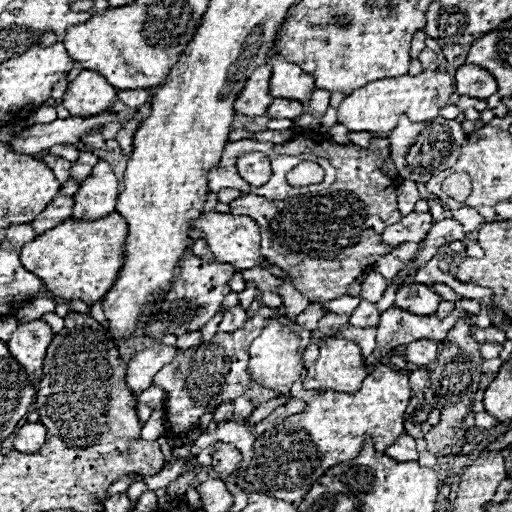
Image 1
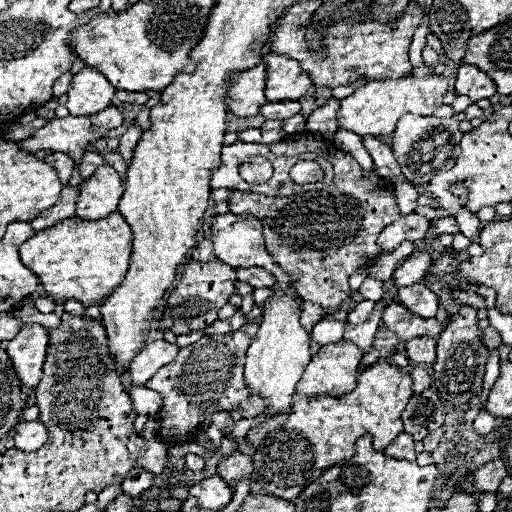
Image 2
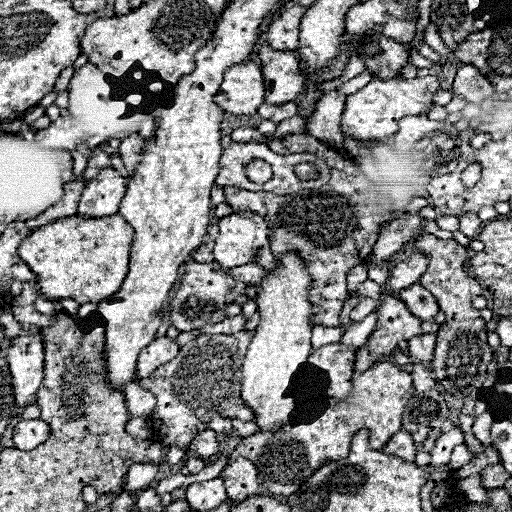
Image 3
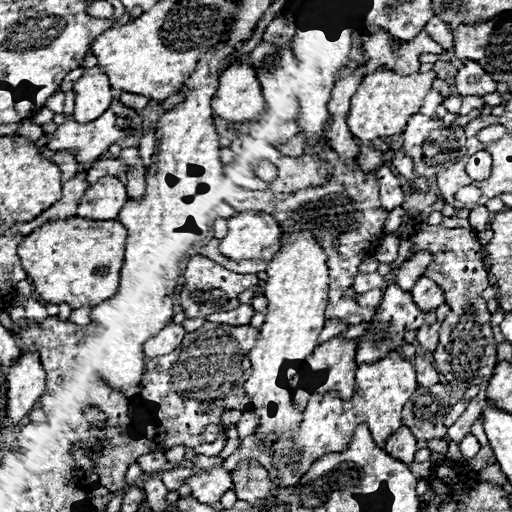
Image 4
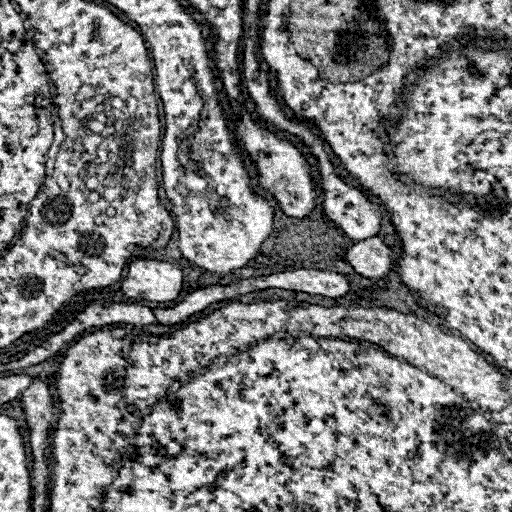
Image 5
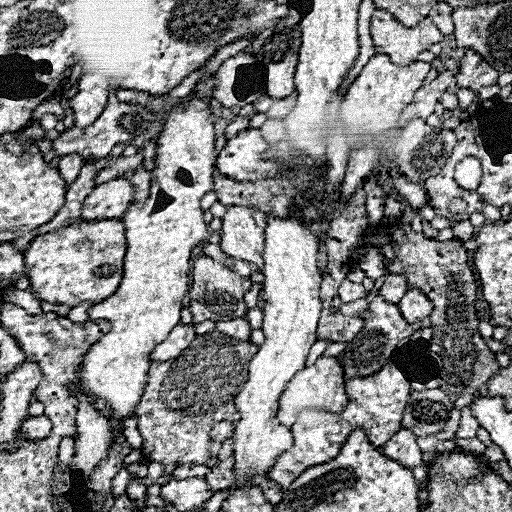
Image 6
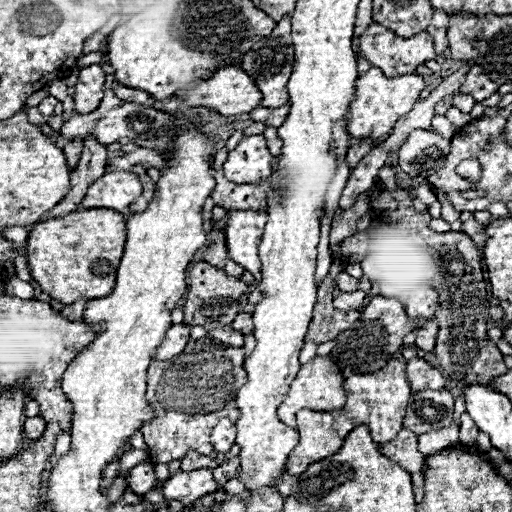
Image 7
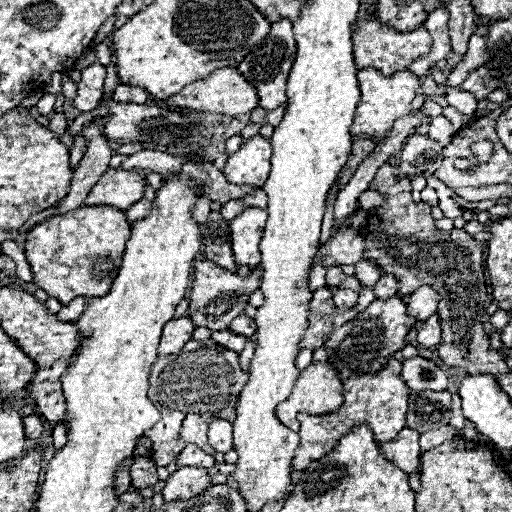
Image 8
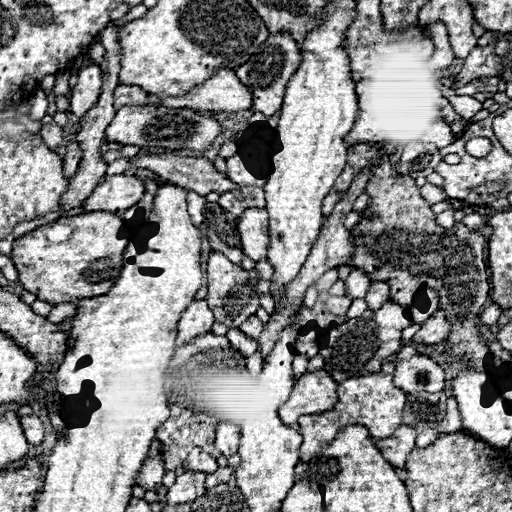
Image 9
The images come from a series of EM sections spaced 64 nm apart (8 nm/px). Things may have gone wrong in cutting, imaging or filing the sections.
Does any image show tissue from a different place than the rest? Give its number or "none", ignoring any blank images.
5

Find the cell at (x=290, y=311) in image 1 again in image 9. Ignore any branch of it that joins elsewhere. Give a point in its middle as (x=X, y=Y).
(x=254, y=229)

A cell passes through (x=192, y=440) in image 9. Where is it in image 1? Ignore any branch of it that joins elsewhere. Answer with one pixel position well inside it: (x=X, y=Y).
(x=200, y=379)

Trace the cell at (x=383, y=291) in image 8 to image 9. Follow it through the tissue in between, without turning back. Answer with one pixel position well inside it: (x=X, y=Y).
(x=379, y=293)

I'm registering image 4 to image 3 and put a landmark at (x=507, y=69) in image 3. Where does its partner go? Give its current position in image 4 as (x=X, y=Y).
(x=509, y=64)

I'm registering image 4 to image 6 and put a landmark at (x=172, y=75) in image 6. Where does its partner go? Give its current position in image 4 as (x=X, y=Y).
(x=170, y=82)

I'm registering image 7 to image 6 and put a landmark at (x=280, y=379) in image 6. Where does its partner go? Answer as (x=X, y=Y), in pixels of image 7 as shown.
(x=278, y=376)

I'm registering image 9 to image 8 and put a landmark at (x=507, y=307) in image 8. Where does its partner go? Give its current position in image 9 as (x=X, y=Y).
(x=508, y=307)

